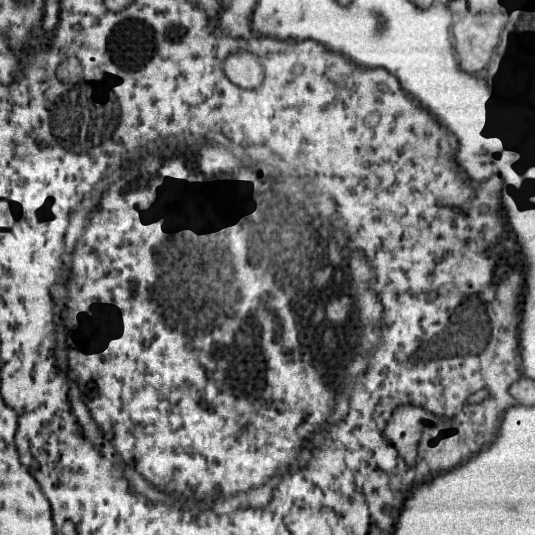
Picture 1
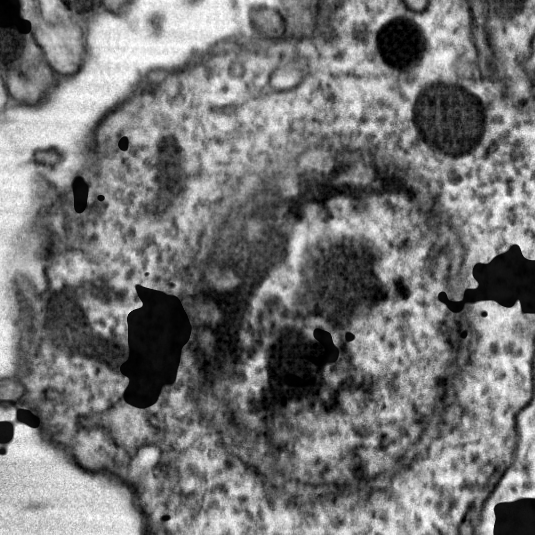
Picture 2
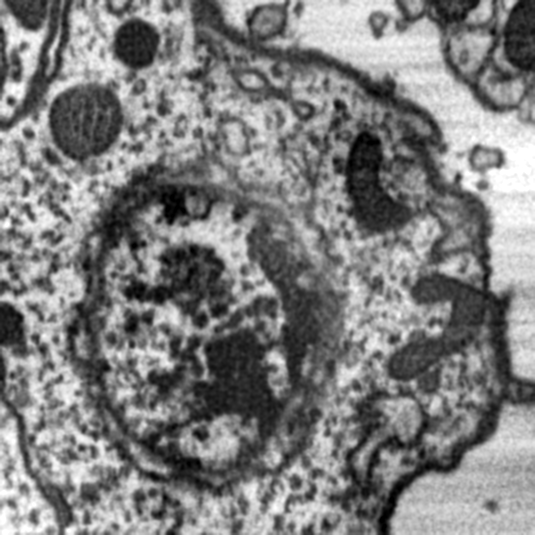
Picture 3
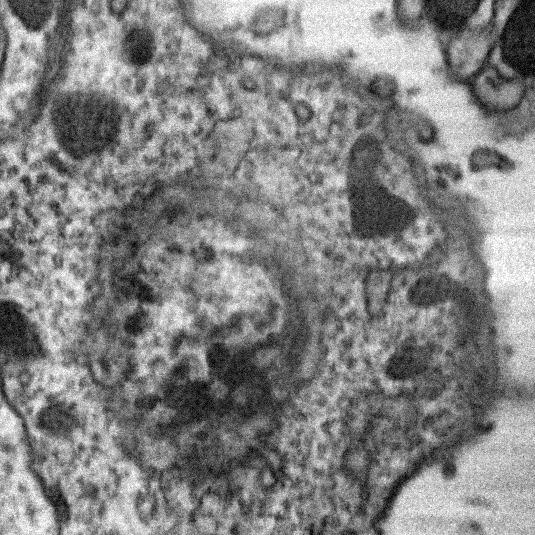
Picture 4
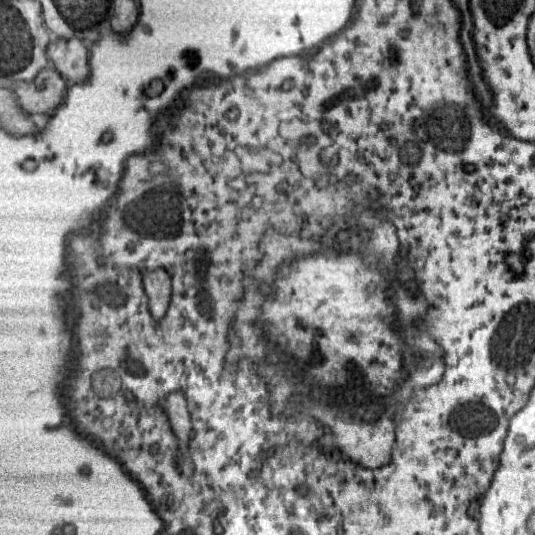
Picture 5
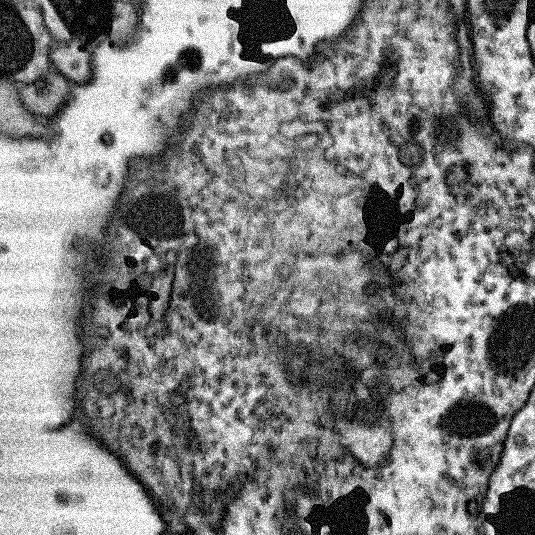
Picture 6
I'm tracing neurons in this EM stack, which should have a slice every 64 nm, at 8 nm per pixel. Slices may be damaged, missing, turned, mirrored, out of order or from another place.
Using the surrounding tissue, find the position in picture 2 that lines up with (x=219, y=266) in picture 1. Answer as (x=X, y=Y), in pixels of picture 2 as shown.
(x=315, y=266)

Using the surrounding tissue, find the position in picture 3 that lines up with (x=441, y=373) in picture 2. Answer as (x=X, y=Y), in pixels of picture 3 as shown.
(x=93, y=373)

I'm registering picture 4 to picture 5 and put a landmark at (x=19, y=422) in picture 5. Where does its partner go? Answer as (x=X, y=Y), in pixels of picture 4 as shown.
(x=515, y=422)

